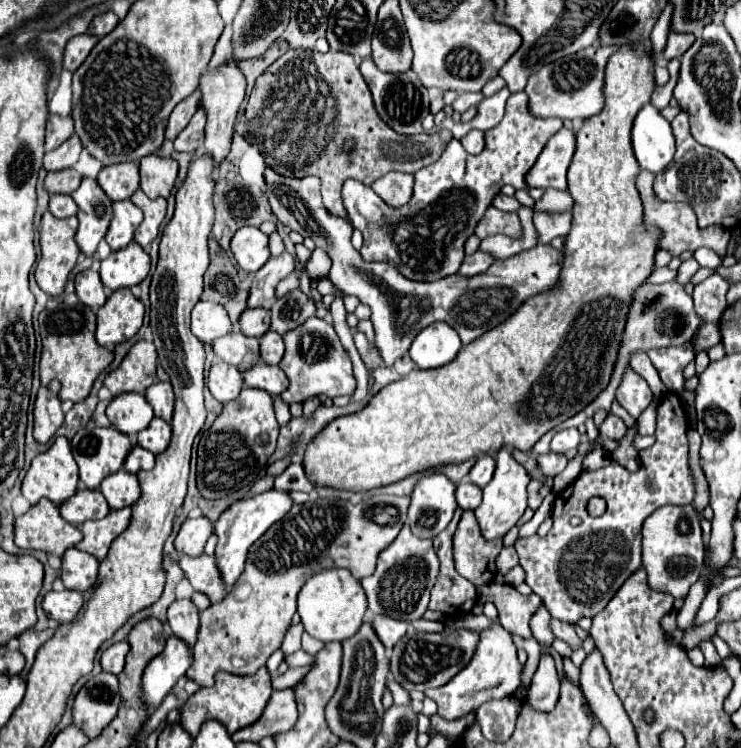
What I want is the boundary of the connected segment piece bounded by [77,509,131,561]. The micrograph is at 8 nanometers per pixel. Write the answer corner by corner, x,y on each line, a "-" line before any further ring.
119,509
111,511
107,517
99,521
85,521
81,525
83,541
77,545
77,549
87,551
95,555
99,561
107,557
107,551
117,535
121,535
131,523
131,509

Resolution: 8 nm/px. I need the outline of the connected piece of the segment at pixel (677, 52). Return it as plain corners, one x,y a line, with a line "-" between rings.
671,33
667,39
667,45
663,49
663,57
665,61
671,61
675,57
681,57
691,45
693,45
695,37
687,35
687,33

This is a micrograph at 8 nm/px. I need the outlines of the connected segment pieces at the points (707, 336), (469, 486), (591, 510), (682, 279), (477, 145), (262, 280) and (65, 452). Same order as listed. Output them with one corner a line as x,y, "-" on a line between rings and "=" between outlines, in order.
703,323
699,328
697,341
695,341
695,351
709,349
721,341
721,333
718,323
=
461,483
457,487
457,503
461,509
475,509
481,503
481,489
473,483
=
593,497
589,500
587,511
590,516
598,517
603,515
606,511
606,502
603,498
=
687,259
687,261
683,261
683,265
679,267
679,275
677,275
677,281
681,283
681,285
685,285
685,283
689,283
689,279
697,273
697,269
699,269
699,263
695,261
695,259
=
471,129
463,139
461,139
461,145
469,151
469,153
481,153
483,147
485,147
485,133
479,131
479,129
=
283,251
279,257
271,257
263,269
255,273
251,293
249,293
249,307
267,307
265,303
275,297
277,283
287,277
295,269
295,257
287,251
=
57,437
49,451
37,455
31,461
31,467
29,467
29,471
27,471
25,479
23,479
21,491
23,491
23,497
31,505
37,505
41,499
49,499
51,503
61,505
63,501
67,501
77,491
77,485
79,485
79,471
77,471
75,459
71,457
69,441
65,437

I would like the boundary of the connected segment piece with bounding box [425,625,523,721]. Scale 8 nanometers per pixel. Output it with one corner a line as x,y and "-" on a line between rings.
493,625
481,633
481,641
477,645
477,653
471,659
471,663
461,673
457,673
447,685
427,689
425,697
433,699
439,705
439,717
455,721
459,717
475,713
481,703
511,697
521,687
521,673
523,665
517,661
517,651
511,633
501,625

